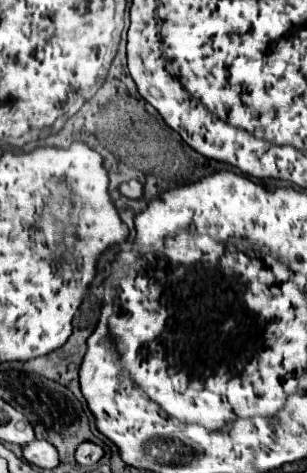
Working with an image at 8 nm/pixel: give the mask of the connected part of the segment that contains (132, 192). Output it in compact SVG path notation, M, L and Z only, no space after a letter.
M130 180L130 182L126 182L126 184L120 186L120 192L126 198L142 198L144 196L144 184L138 182L138 180Z

